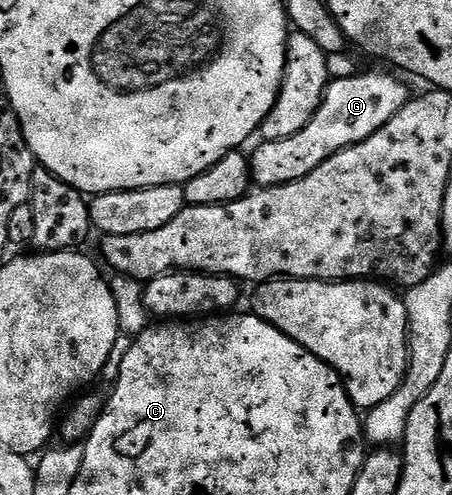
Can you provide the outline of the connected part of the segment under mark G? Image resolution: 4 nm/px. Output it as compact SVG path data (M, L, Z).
M358 71L354 77L335 77L326 88L326 99L312 115L304 131L296 131L288 139L262 141L259 149L249 154L250 176L255 186L271 189L304 179L320 163L342 149L359 145L384 127L411 100L412 92L402 81L390 73L364 73Z

